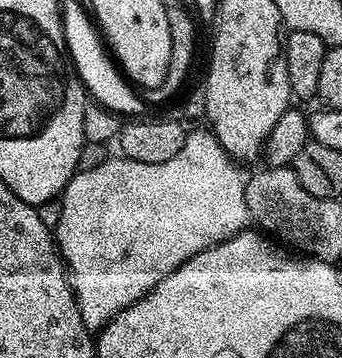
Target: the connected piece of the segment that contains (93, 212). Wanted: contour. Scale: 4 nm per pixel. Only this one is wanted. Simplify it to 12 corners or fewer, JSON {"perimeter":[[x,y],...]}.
{"perimeter":[[211,131],[109,158],[59,197],[56,247],[99,333],[250,224]]}

